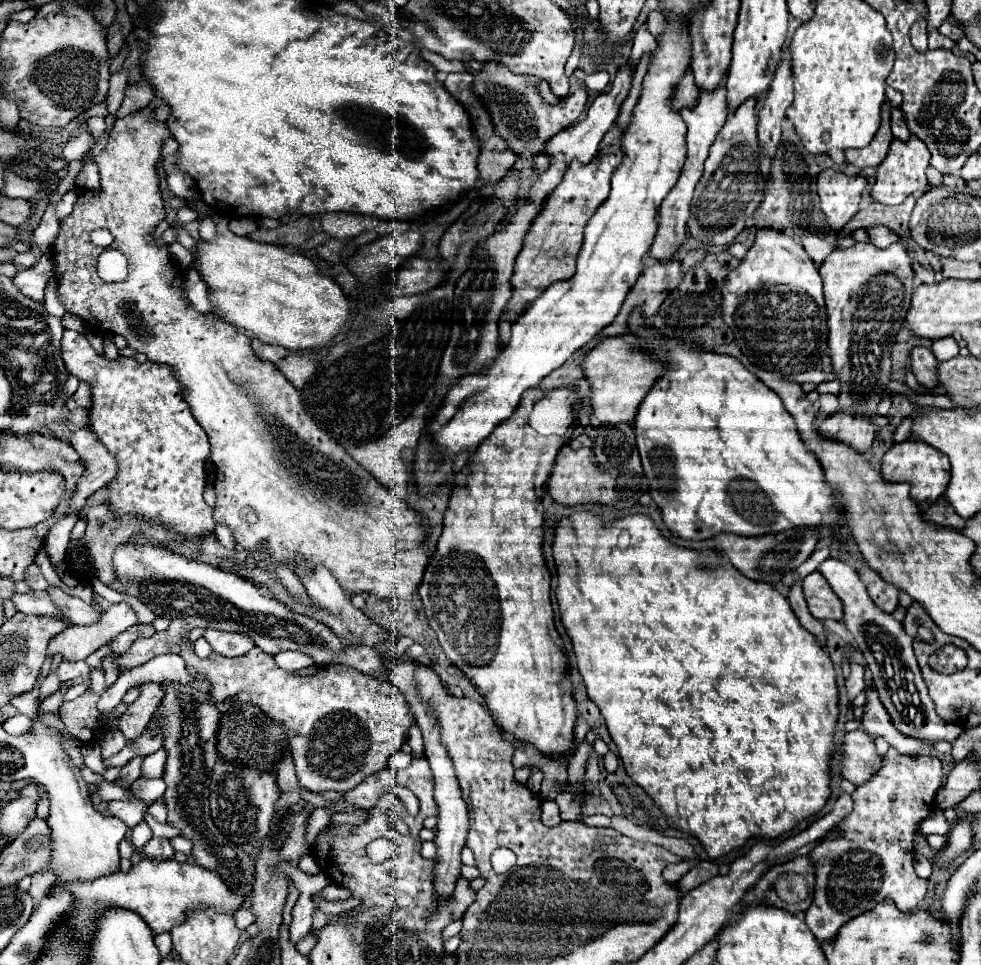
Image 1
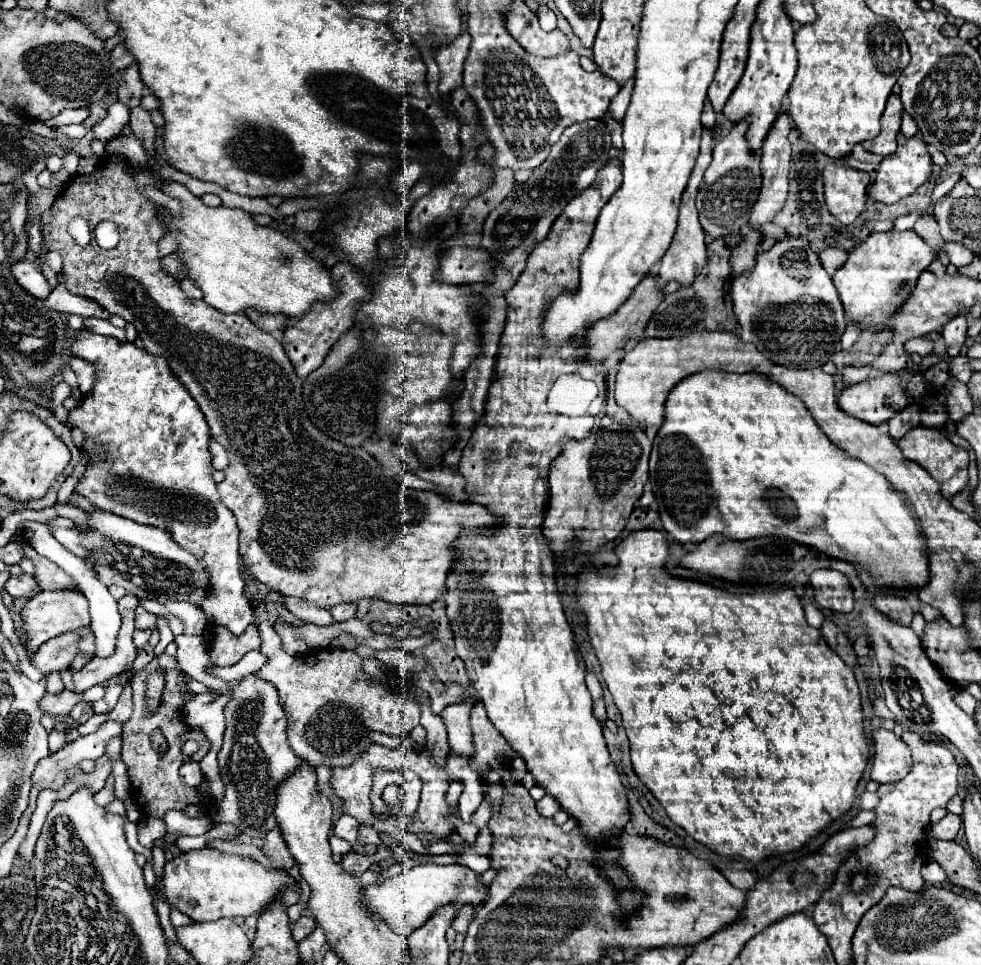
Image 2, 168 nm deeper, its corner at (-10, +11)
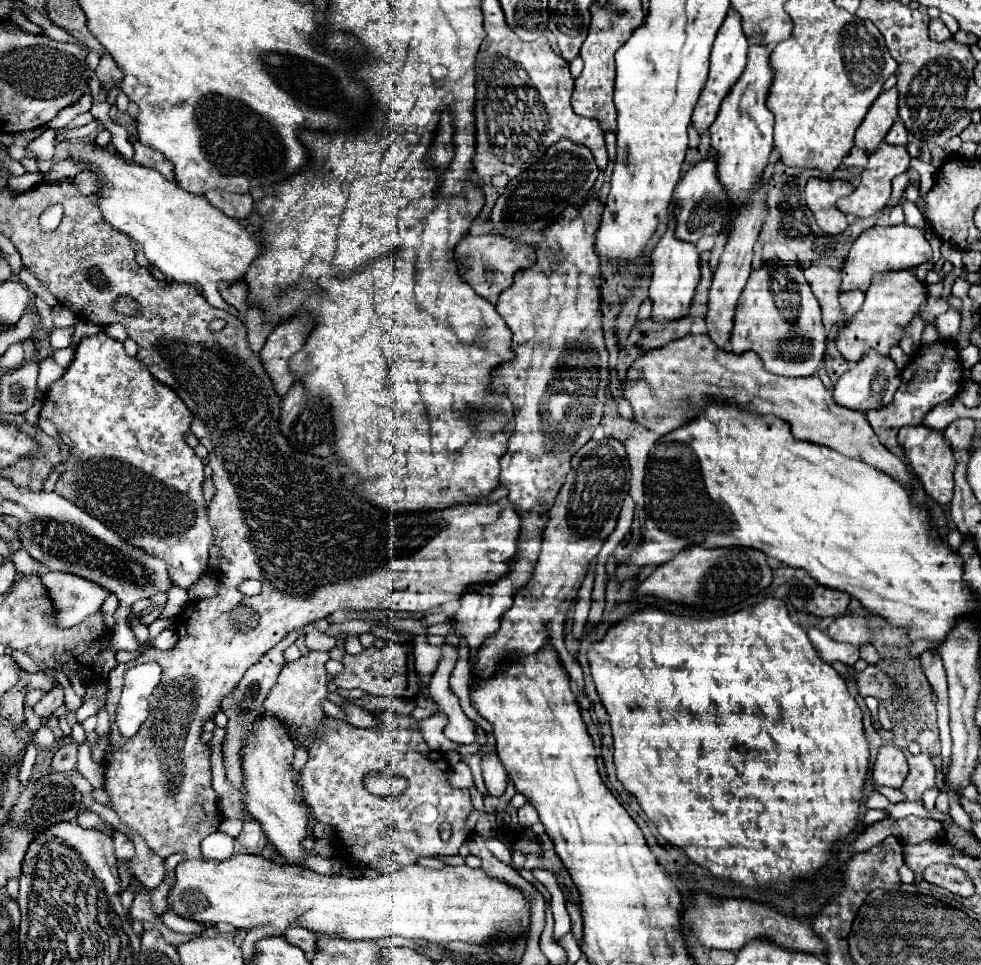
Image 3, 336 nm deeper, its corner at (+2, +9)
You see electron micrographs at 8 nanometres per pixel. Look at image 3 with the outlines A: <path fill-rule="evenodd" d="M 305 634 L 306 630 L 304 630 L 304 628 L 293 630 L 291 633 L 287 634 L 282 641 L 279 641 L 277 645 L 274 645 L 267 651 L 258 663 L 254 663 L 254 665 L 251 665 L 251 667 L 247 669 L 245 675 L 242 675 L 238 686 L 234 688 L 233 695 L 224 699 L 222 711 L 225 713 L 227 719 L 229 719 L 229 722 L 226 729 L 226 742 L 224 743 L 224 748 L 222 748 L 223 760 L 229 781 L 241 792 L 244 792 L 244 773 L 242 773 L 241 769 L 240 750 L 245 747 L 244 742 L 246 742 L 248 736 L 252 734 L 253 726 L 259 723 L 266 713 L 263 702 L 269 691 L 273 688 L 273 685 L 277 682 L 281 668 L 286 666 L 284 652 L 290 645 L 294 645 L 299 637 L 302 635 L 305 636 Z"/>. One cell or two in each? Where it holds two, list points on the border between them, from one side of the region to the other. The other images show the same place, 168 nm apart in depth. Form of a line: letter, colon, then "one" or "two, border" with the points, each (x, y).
A: one

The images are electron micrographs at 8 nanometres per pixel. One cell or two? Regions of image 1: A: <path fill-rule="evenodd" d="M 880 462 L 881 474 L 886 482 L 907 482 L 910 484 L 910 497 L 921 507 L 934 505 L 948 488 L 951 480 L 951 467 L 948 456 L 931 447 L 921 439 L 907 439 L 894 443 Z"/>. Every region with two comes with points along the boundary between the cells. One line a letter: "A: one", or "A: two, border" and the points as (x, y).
A: one

